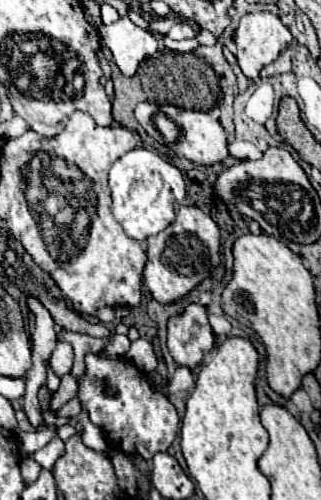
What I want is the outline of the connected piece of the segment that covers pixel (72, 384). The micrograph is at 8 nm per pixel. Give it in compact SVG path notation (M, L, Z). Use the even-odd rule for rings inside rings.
M66 375L66 377L62 377L62 381L60 381L60 389L58 391L62 391L60 393L60 403L68 403L70 399L74 399L76 397L76 391L78 391L78 385L76 385L76 379L72 377L72 375Z

